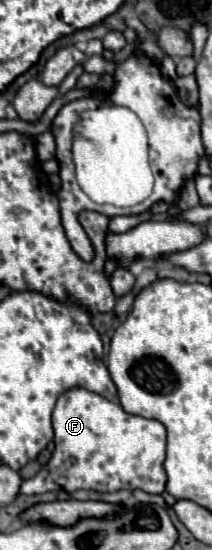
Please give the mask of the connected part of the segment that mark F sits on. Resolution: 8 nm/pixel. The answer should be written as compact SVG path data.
M70 389L58 399L52 425L56 443L52 459L34 479L21 484L20 495L37 495L58 489L68 493L78 489L98 493L114 493L120 489L142 489L154 495L164 493L166 473L162 463L166 453L166 429L160 421L130 415L118 403L112 403L98 393Z

